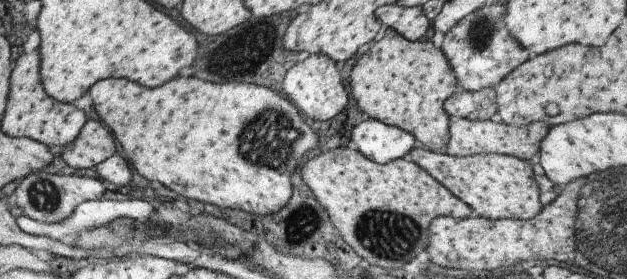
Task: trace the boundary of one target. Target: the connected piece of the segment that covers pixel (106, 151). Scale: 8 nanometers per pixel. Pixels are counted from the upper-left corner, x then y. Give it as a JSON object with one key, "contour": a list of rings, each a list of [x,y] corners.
{"contour":[[[88,120],[79,138],[63,148],[62,157],[67,165],[76,169],[92,169],[118,151],[114,138],[103,123]]]}

